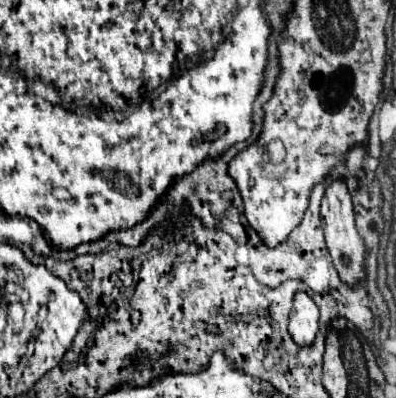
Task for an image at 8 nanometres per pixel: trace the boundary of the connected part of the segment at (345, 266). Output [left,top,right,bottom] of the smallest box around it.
[321,179,365,285]

